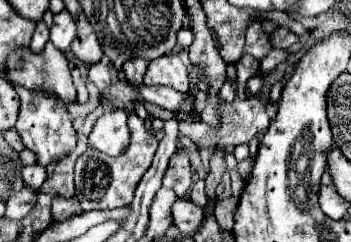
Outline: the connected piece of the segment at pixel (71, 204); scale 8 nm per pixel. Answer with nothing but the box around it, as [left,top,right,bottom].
[52,197,84,221]

